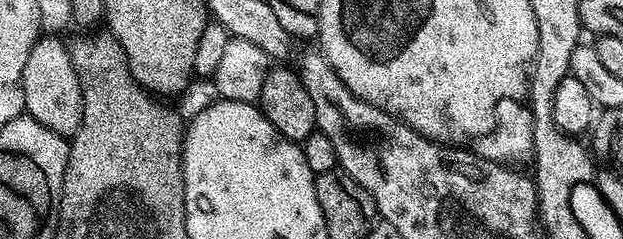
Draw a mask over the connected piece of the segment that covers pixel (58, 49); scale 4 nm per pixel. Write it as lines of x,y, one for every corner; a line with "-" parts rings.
42,36
28,52
28,64
22,73
25,113
35,118
44,128
63,136
72,136
82,123
82,93
78,83
78,73
70,55
71,47
65,46
58,36

